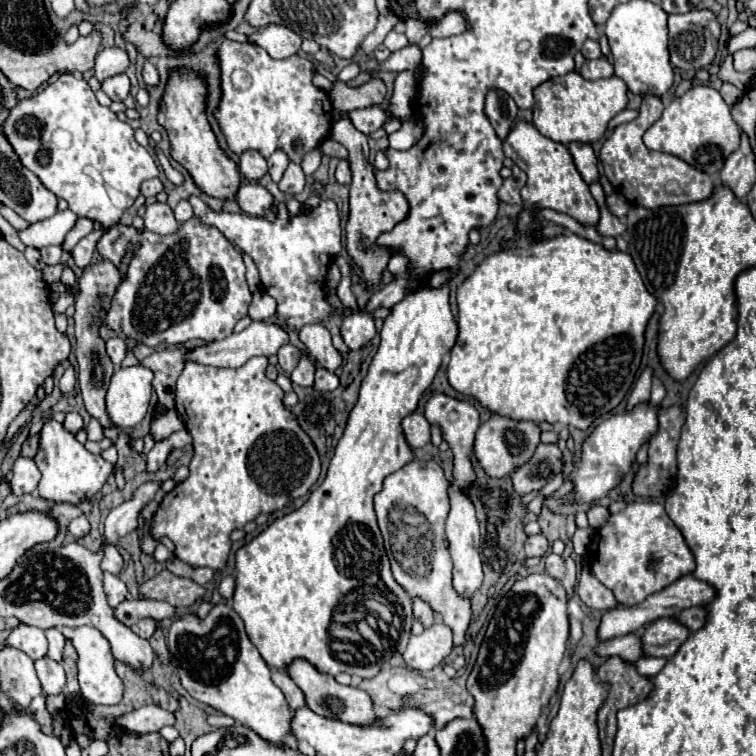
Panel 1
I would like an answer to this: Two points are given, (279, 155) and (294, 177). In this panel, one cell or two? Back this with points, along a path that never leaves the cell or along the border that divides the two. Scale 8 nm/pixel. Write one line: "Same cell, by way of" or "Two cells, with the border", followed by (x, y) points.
Two cells, with the border (277, 183), (282, 179), (291, 161)

